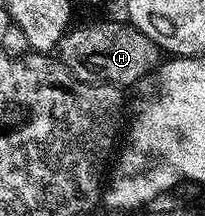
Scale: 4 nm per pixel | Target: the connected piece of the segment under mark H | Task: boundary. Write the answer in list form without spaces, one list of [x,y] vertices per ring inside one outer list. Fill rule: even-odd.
[[[126,21],[71,26],[65,37],[58,42],[56,55],[80,81],[108,83],[119,89],[130,86],[133,88],[141,83],[160,62],[160,48],[151,39],[144,37],[144,33],[140,33],[137,27]]]

